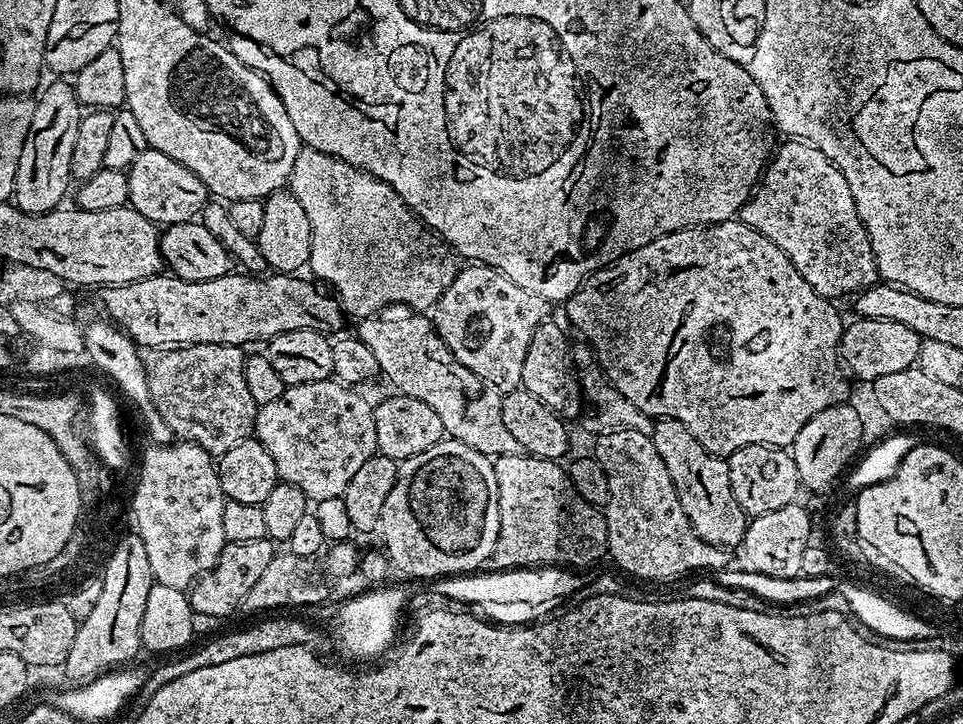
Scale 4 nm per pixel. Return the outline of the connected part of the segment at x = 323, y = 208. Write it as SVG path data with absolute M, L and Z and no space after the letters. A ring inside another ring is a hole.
M302 150L296 155L294 162L294 170L290 181L290 191L292 195L298 198L298 202L302 202L302 210L306 210L306 218L310 218L312 223L311 236L311 258L309 260L309 269L320 280L325 280L326 283L332 284L334 291L340 295L338 299L339 307L342 309L344 317L352 323L352 325L364 328L363 330L371 329L373 326L379 325L387 318L388 314L395 312L396 308L392 304L409 304L415 310L422 310L426 306L436 304L438 298L446 290L446 286L450 286L450 282L454 282L458 271L458 260L455 255L447 254L446 248L439 239L434 238L433 233L429 232L407 208L403 207L399 199L394 198L393 193L385 189L384 185L379 182L370 182L369 177L364 174L354 174L353 169L347 166L338 166L337 161L332 158L322 158L321 153L311 150Z

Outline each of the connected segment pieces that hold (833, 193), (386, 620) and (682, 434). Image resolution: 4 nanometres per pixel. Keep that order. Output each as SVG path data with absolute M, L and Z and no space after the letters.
M791 138L785 139L783 142L785 144L781 148L779 145L775 149L772 159L768 162L768 167L764 170L764 175L760 177L760 183L757 184L756 190L752 193L751 198L742 206L738 219L746 226L758 230L758 234L770 238L770 242L774 242L774 246L778 246L778 250L782 250L786 254L786 258L790 258L790 262L794 262L798 274L802 274L802 278L806 278L806 282L810 282L810 286L820 296L837 298L836 296L850 295L849 297L851 297L853 294L863 292L865 288L871 288L878 280L874 250L870 246L870 238L866 234L866 226L862 222L862 218L858 218L858 206L854 206L854 194L850 194L850 186L846 186L846 178L838 170L838 166L834 166L812 144L805 144L803 140L793 140Z
M399 581L392 586L376 588L370 592L360 594L342 603L333 614L332 625L336 646L347 659L354 662L367 662L385 652L395 643L402 626L402 619L410 601L418 588L413 581Z
M650 418L645 424L642 439L654 454L662 474L666 474L666 482L670 482L670 490L674 490L674 498L680 503L680 509L683 510L685 517L709 542L717 546L735 545L742 536L742 527L740 528L742 520L731 502L724 468L715 464L710 458L706 458L702 450L694 446L690 434L686 434L686 430L678 426L678 422Z

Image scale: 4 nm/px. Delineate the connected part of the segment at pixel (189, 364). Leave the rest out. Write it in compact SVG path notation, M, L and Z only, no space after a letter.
M163 348L143 353L144 366L147 372L147 386L149 388L153 406L162 415L164 422L170 428L173 437L181 441L192 442L199 445L209 453L213 458L223 458L234 451L236 448L243 448L252 440L252 431L254 430L254 418L258 400L252 397L252 388L248 385L248 359L249 357L242 352L235 352L229 348Z

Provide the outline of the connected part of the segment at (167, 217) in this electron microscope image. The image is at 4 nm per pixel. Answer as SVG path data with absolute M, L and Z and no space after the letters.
M147 147L134 160L128 174L128 204L157 226L195 221L209 203L210 193L201 180L197 180L188 169L174 158Z

